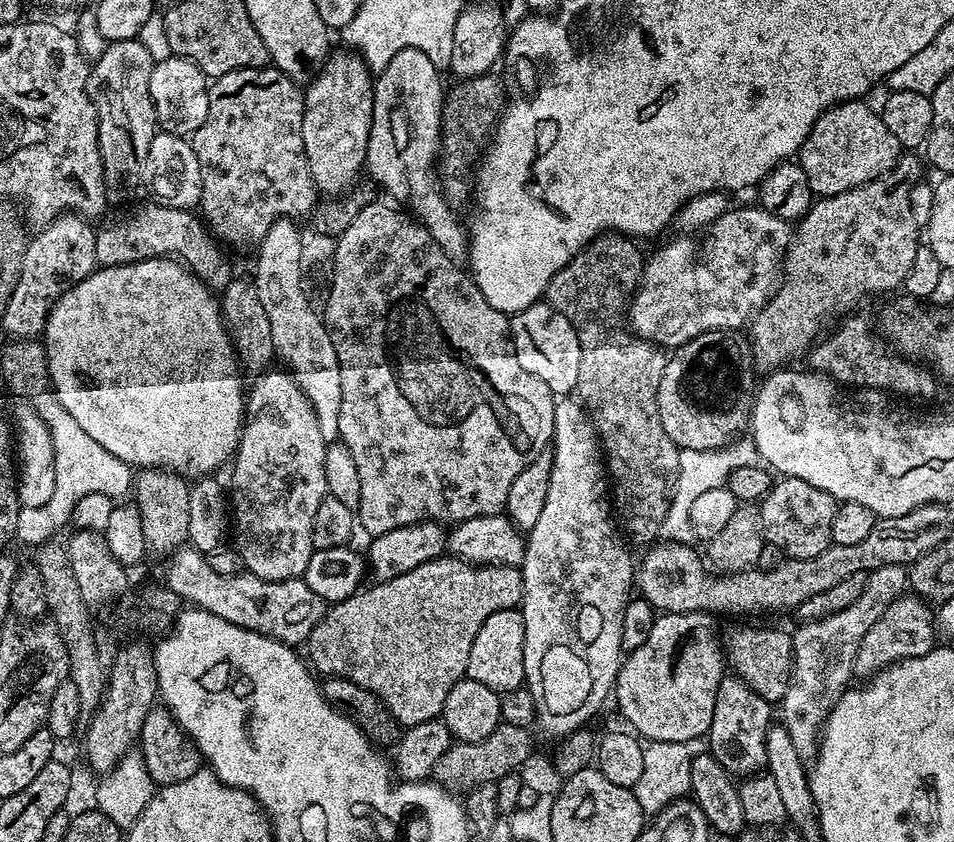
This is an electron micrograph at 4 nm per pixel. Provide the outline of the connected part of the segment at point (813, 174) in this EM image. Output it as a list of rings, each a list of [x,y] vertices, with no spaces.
[[[848,100],[828,109],[818,118],[800,148],[798,162],[806,174],[813,197],[823,198],[854,190],[882,178],[900,163],[902,149],[898,138],[890,134],[879,111],[864,103],[868,102]]]

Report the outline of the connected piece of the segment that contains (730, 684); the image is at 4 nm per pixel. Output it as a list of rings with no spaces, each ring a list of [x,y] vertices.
[[[726,674],[720,680],[706,742],[710,744],[709,753],[733,776],[753,775],[766,766],[766,731],[772,722],[770,708],[769,701],[762,699],[738,676]]]

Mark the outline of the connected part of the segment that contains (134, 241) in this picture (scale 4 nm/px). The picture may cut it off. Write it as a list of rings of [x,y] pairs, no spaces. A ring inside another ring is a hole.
[[[147,202],[140,212],[136,212],[122,220],[100,228],[96,233],[95,256],[101,267],[112,267],[114,265],[133,264],[134,261],[152,260],[176,255],[184,261],[189,269],[195,273],[214,292],[222,292],[224,288],[234,279],[232,266],[225,254],[223,247],[216,238],[208,231],[207,225],[199,218],[194,218],[191,211],[187,209],[164,207],[153,202]]]

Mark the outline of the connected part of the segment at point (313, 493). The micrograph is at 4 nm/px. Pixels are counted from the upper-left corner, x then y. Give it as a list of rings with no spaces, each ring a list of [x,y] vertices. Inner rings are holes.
[[[276,367],[257,375],[256,382],[253,386],[251,383],[246,396],[251,416],[244,425],[240,447],[237,448],[234,463],[231,465],[230,500],[233,505],[236,503],[234,548],[240,552],[244,567],[251,575],[263,580],[295,580],[303,577],[310,566],[314,551],[314,514],[318,514],[322,498],[329,495],[326,482],[326,454],[329,445],[322,438],[314,406],[296,377],[283,367]]]

